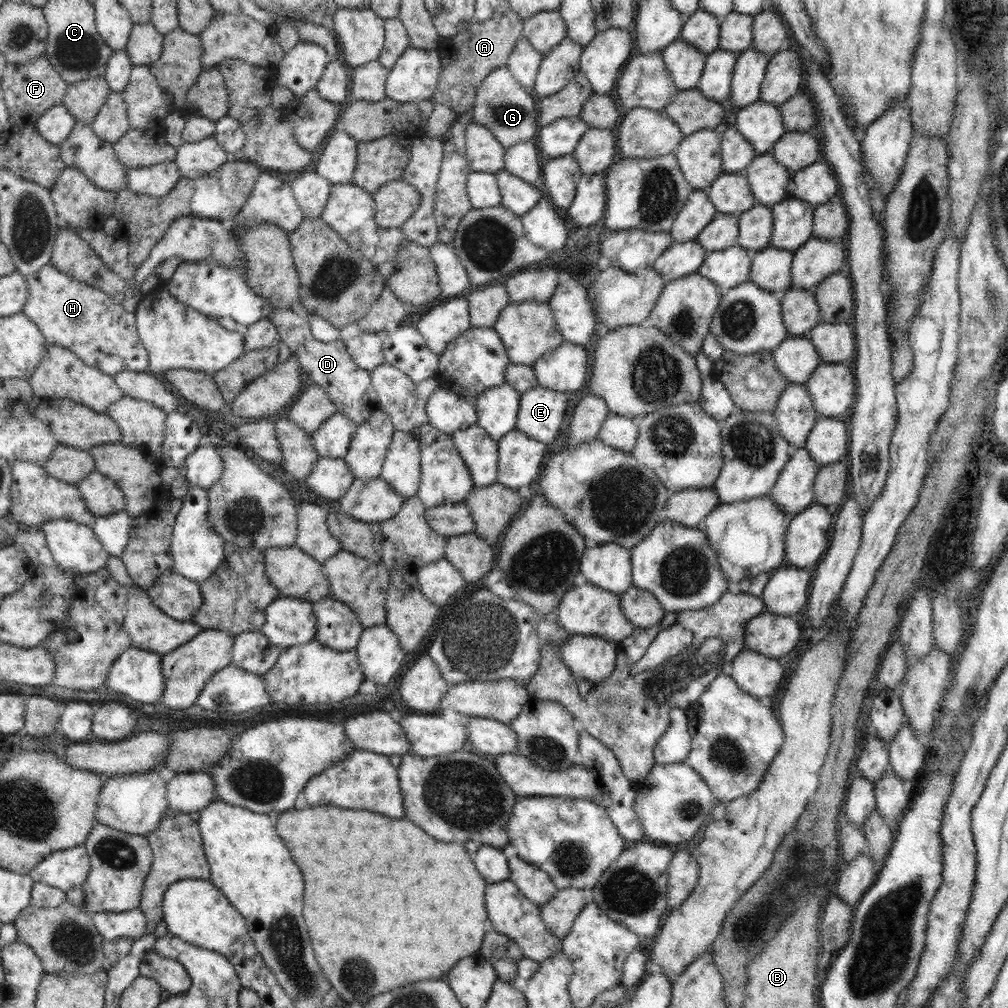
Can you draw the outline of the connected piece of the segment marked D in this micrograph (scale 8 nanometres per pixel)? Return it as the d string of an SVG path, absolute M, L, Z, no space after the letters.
M275 308L268 320L276 326L282 342L291 350L291 355L295 354L297 357L300 372L305 380L324 388L338 413L344 414L357 425L361 425L372 416L377 409L377 396L372 388L370 373L352 361L341 340L324 343L313 338L308 322L288 309Z

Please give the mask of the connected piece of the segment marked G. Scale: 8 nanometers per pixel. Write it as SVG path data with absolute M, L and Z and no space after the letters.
M506 65L492 70L480 83L471 112L472 119L488 128L505 149L520 141L535 140L540 129L538 104L518 84Z

